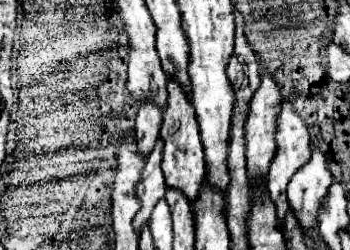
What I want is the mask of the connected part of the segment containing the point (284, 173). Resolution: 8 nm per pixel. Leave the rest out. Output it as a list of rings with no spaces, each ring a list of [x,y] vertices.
[[[282,100],[280,102],[280,112],[276,116],[276,144],[278,150],[272,158],[272,164],[268,168],[268,178],[266,178],[266,186],[270,192],[270,198],[276,204],[276,212],[278,216],[282,216],[282,212],[286,212],[288,208],[288,200],[286,200],[286,184],[290,182],[290,176],[302,166],[306,164],[306,160],[310,158],[310,134],[308,134],[308,126],[306,122],[300,118],[300,114],[294,110],[294,104],[290,100]]]

